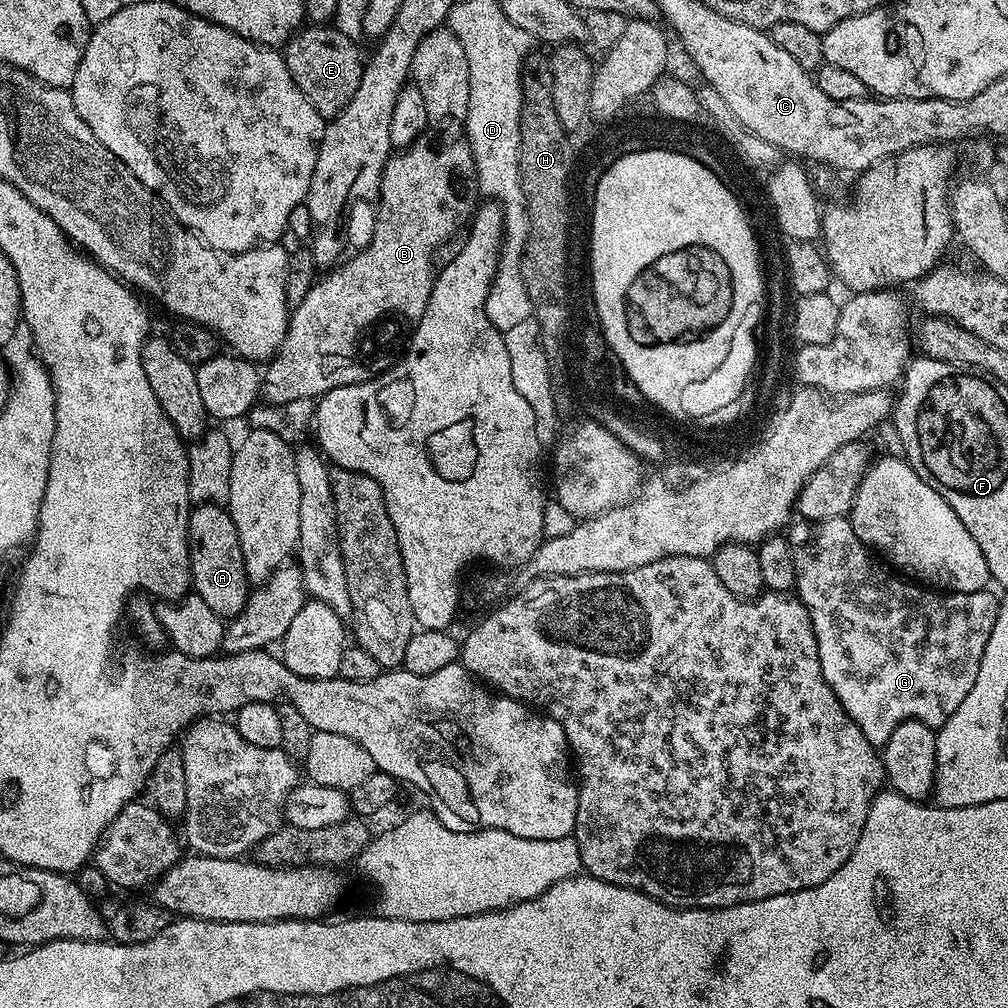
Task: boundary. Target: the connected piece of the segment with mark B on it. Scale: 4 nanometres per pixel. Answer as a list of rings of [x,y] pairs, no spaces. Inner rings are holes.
[[[448,138],[440,142],[444,144],[435,144],[428,139],[415,140],[408,148],[389,156],[384,163],[380,195],[375,205],[376,225],[372,228],[368,248],[362,249],[357,256],[349,255],[343,262],[325,271],[317,279],[310,294],[302,298],[297,308],[291,309],[286,338],[267,365],[268,372],[266,368],[266,375],[262,380],[262,396],[267,403],[291,402],[296,398],[316,400],[338,386],[350,386],[357,384],[359,380],[369,379],[374,369],[364,357],[364,343],[368,340],[367,328],[381,320],[382,323],[407,333],[422,318],[432,293],[432,255],[439,250],[440,243],[459,226],[464,212],[473,211],[472,195],[477,195],[478,192],[474,154],[467,139]]]

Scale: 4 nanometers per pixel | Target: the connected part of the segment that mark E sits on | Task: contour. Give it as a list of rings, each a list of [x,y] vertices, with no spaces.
[[[304,26],[299,29],[288,43],[283,45],[282,55],[286,62],[286,70],[290,70],[290,78],[306,94],[306,98],[325,118],[338,115],[354,98],[354,90],[358,90],[358,82],[362,82],[365,57],[360,57],[357,41],[342,34],[335,26]]]

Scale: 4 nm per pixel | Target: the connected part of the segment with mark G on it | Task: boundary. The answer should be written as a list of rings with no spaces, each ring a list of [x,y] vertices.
[[[842,516],[826,518],[825,520],[797,519],[787,529],[786,535],[794,554],[794,574],[796,575],[794,592],[795,595],[799,596],[800,601],[806,606],[806,610],[810,614],[814,638],[818,642],[818,658],[822,662],[822,678],[826,678],[830,690],[834,690],[838,702],[842,702],[846,714],[855,722],[858,730],[862,730],[862,734],[866,734],[866,742],[870,742],[874,746],[884,745],[890,738],[890,734],[894,734],[894,730],[903,720],[917,720],[930,726],[933,730],[938,730],[943,726],[950,718],[950,714],[954,714],[954,710],[958,710],[958,706],[962,706],[966,694],[970,694],[970,689],[974,687],[974,678],[978,678],[978,666],[982,662],[986,642],[990,642],[990,630],[994,630],[994,622],[998,618],[998,610],[1000,609],[998,596],[995,596],[992,590],[983,592],[933,590],[931,587],[921,586],[911,579],[901,578],[899,575],[893,574],[864,545],[858,538],[858,534],[854,534],[851,519]]]

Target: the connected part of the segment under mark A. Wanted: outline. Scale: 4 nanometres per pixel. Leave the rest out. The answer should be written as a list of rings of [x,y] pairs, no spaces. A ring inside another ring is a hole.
[[[220,504],[195,505],[188,514],[188,546],[192,554],[192,557],[190,558],[190,566],[192,567],[192,588],[194,589],[195,595],[200,596],[202,602],[206,602],[206,606],[210,606],[210,610],[214,610],[214,614],[218,614],[222,618],[231,618],[238,615],[238,613],[248,604],[250,581],[246,574],[246,562],[242,558],[242,546],[238,542],[238,530],[230,518],[227,507],[221,506]]]

